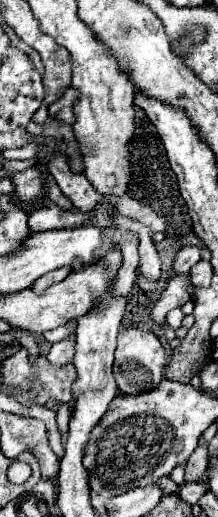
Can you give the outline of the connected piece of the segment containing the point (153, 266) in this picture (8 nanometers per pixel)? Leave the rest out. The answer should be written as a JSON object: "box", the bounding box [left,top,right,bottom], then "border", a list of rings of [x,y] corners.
{"box":[118,214,160,280],"border":[[[118,214],[118,222],[124,230],[138,230],[140,232],[140,272],[150,280],[158,280],[160,278],[160,256],[156,252],[154,242],[150,240],[148,226],[144,226],[142,222],[124,218],[120,214]]]}

